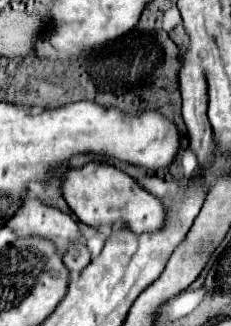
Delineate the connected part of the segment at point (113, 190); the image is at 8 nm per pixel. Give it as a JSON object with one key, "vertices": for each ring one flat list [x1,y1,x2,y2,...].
{"vertices":[[90,162,78,170,68,170,62,178,62,194,78,220,92,228,118,224,134,234,154,234,166,226,166,208,160,198,146,192,134,178,108,164]]}

